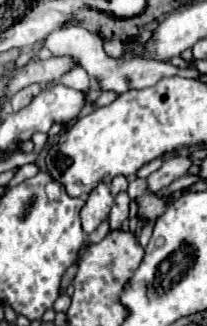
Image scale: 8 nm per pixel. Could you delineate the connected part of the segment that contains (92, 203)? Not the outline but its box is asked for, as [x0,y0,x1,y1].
[80,184,114,234]

